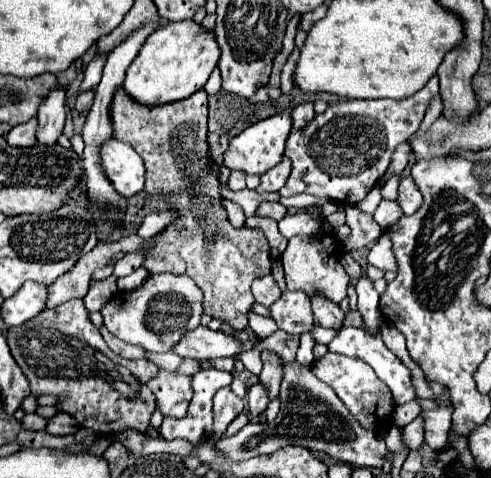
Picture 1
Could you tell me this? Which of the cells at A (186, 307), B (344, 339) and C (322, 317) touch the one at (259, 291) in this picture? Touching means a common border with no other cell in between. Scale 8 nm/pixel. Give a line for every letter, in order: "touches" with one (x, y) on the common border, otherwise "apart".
A: apart
B: apart
C: apart

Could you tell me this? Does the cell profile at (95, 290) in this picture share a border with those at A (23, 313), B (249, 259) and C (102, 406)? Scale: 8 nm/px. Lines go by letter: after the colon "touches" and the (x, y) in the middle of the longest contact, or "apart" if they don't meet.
A: apart
B: touches (87, 290)
C: touches (85, 306)

